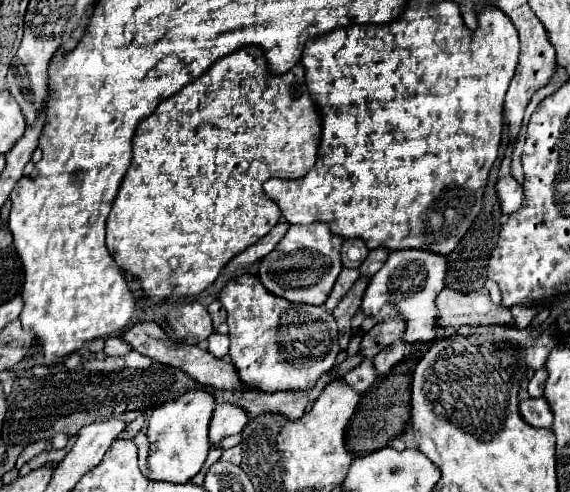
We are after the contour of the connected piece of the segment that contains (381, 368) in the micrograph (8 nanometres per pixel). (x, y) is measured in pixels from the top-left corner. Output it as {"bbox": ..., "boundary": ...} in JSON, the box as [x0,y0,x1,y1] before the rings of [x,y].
{"bbox":[372,339,406,375],"boundary":[[[402,339],[394,341],[394,345],[390,345],[390,349],[382,349],[382,353],[378,353],[378,357],[372,359],[376,375],[388,373],[398,361],[402,361],[404,351],[406,351],[406,345],[402,345]]]}

